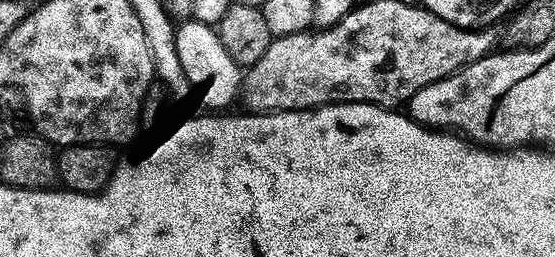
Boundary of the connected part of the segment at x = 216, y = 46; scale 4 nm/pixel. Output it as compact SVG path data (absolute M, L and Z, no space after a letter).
M193 19L187 20L183 26L175 30L177 52L180 56L180 65L184 69L191 86L198 92L205 107L210 111L226 111L235 100L239 100L243 90L243 70L233 61L228 51L224 48L218 32L213 27Z

